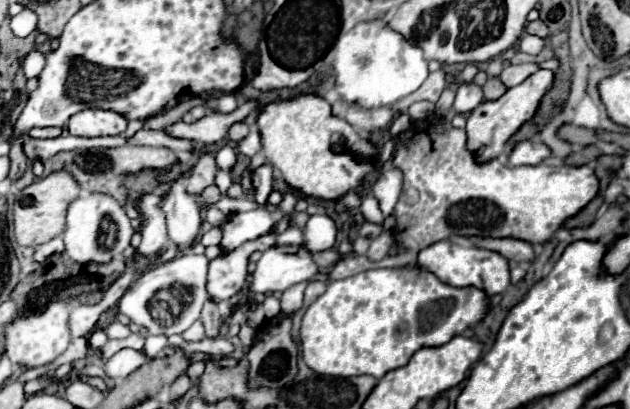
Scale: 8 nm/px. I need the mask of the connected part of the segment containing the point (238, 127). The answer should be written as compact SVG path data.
M234 123L230 127L230 131L228 131L228 139L234 141L234 143L238 143L240 139L246 137L246 133L248 133L248 125L246 123Z

